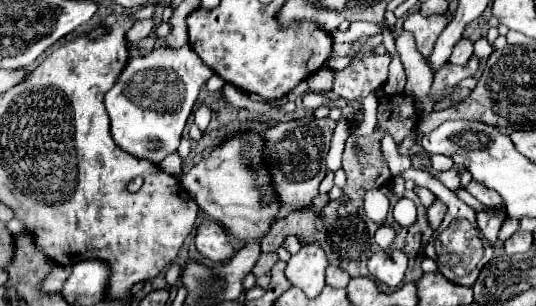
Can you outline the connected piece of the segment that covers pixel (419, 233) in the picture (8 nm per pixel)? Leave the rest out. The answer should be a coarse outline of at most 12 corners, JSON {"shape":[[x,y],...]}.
{"shape":[[426,211],[416,223],[402,229],[388,215],[386,225],[396,225],[390,249],[408,255],[408,279],[420,277],[426,237],[432,235]]}

